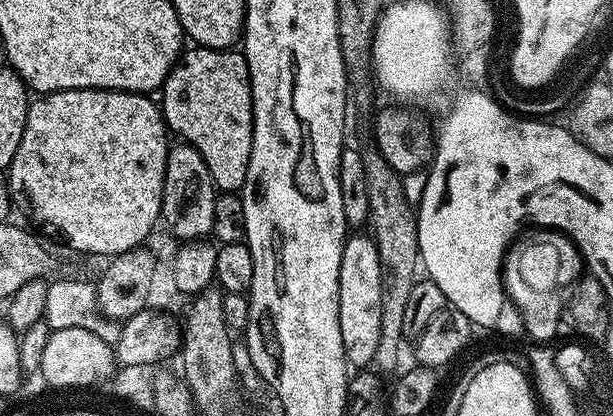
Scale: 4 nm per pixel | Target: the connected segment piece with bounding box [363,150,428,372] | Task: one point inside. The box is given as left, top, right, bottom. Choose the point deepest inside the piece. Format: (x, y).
(392, 217)

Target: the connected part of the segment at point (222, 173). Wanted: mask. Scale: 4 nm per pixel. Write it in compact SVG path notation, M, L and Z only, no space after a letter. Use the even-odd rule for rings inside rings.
M192 46L192 49L190 48L181 55L180 59L172 67L172 71L169 72L168 77L164 79L162 85L162 93L164 92L164 104L162 100L164 123L175 135L176 132L180 135L177 137L183 143L192 144L194 150L198 150L198 154L202 154L202 162L206 162L206 166L212 175L212 183L216 185L220 192L239 193L246 182L246 170L250 166L250 150L252 149L252 83L248 73L248 63L243 51L240 50L221 50L218 48L201 48L199 46Z

